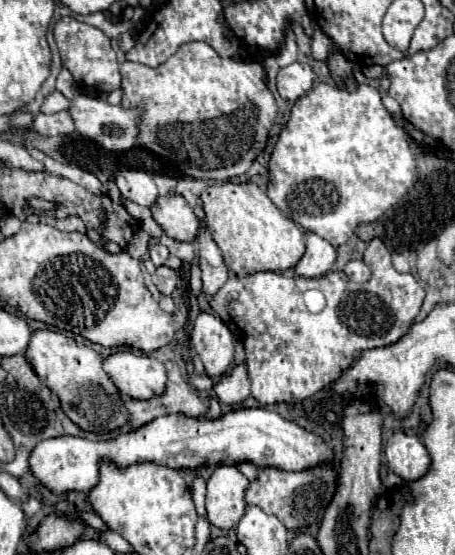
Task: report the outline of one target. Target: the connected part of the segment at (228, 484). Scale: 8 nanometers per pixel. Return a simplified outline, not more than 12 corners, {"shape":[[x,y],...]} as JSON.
{"shape":[[221,465],[207,481],[207,521],[223,531],[245,515],[249,481]]}

